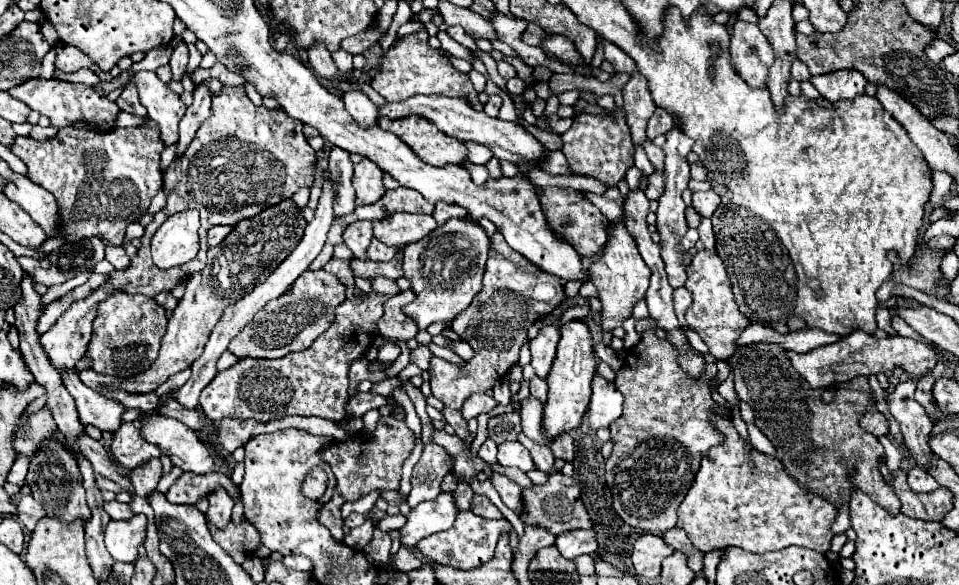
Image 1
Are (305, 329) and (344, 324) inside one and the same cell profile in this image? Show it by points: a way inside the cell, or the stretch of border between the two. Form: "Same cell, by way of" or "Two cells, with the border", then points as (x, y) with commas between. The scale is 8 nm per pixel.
Two cells, with the border (239, 359), (247, 357), (278, 359), (292, 352), (299, 352), (309, 348), (314, 343), (314, 340), (334, 323), (338, 306), (347, 299)

